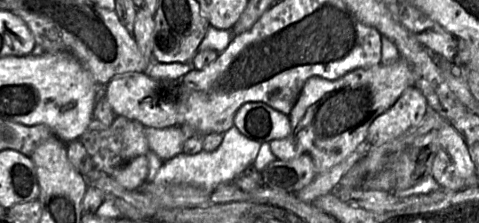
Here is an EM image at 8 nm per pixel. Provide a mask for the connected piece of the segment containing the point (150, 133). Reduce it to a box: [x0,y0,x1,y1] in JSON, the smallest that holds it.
[144,126,189,162]

